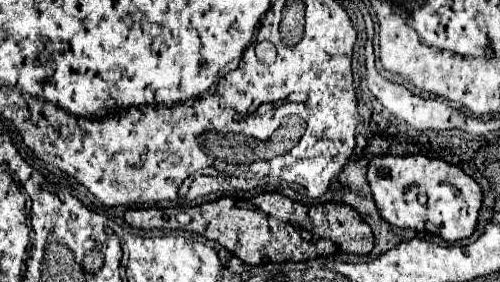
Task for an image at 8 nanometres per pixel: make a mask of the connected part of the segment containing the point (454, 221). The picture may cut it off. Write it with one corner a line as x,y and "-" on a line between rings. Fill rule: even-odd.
423,155
375,157
367,167
367,179
381,217
395,227
427,231
451,243
471,237
477,229
479,209
483,205
481,187
459,167
443,159
429,159
-
421,193
427,195
425,205
417,199

